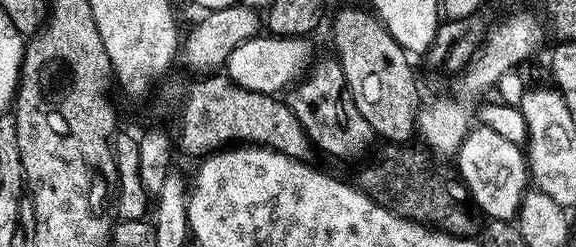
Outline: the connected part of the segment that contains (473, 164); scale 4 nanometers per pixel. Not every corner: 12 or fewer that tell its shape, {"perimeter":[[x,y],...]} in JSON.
{"perimeter":[[476,126],[455,153],[475,207],[512,220],[530,184],[521,145]]}

